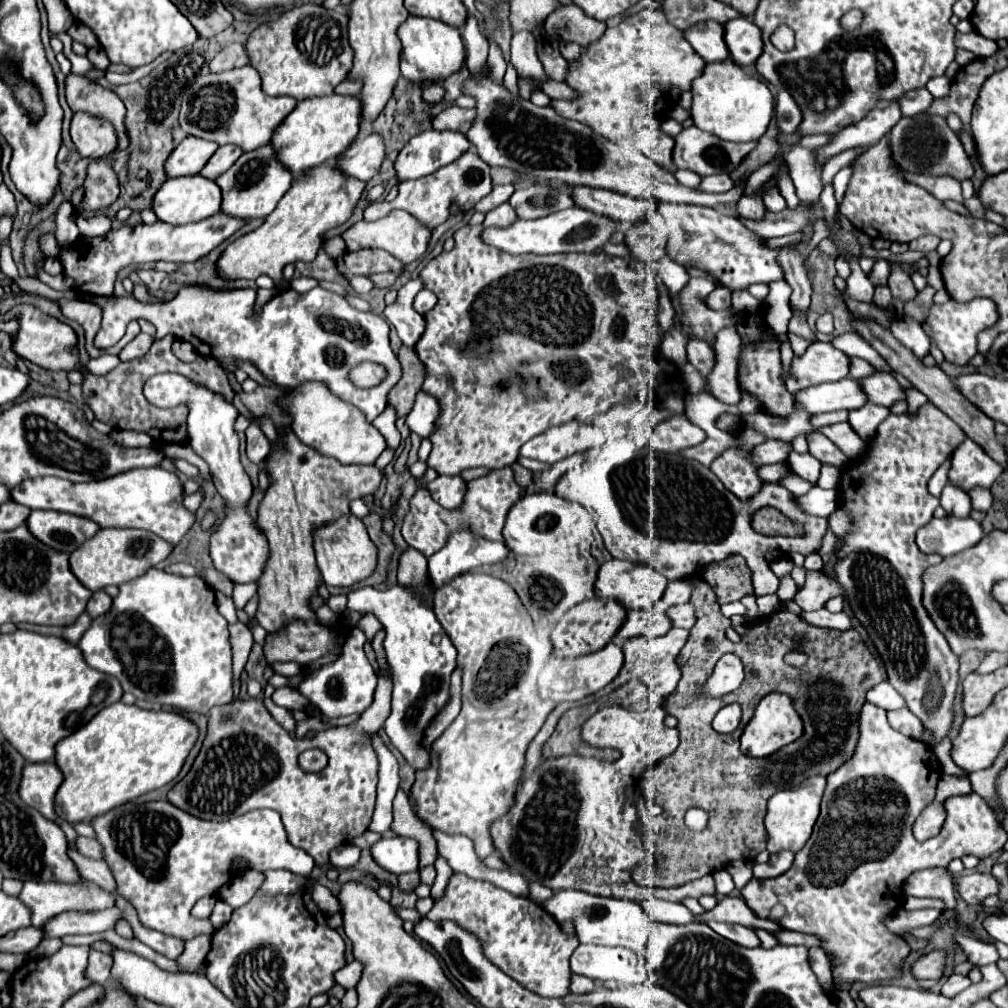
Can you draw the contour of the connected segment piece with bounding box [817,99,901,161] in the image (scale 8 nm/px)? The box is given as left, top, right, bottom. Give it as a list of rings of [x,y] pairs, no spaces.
[[[893,99],[889,107],[885,109],[873,109],[865,119],[841,129],[835,137],[833,143],[825,149],[817,151],[819,161],[825,161],[827,157],[849,149],[849,147],[869,147],[877,143],[891,127],[901,119],[901,109],[899,109],[899,99]]]

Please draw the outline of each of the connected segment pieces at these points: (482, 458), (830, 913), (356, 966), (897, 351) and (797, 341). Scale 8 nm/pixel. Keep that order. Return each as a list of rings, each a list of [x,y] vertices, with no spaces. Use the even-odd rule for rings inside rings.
[[[463,227],[461,231],[457,231],[455,233],[455,247],[453,247],[453,239],[447,239],[445,241],[445,245],[443,245],[443,251],[449,251],[449,253],[445,253],[445,255],[439,255],[439,257],[435,257],[435,259],[431,259],[423,269],[421,269],[421,273],[419,273],[419,279],[423,281],[423,287],[425,289],[429,289],[429,291],[433,291],[435,295],[437,295],[437,305],[431,309],[431,311],[427,311],[425,313],[425,331],[423,331],[423,335],[419,337],[419,341],[415,343],[415,351],[417,351],[417,357],[419,357],[419,361],[425,365],[425,381],[423,381],[423,385],[421,385],[421,391],[425,391],[425,393],[429,393],[429,395],[433,395],[435,399],[437,399],[437,403],[439,403],[439,407],[441,407],[441,413],[439,413],[439,417],[437,417],[437,427],[435,427],[435,431],[429,435],[429,441],[433,443],[433,451],[431,451],[431,455],[429,455],[429,459],[427,459],[427,465],[429,467],[433,467],[437,473],[447,473],[447,475],[459,475],[463,469],[471,469],[471,467],[503,467],[503,465],[507,465],[507,463],[515,463],[517,461],[517,447],[521,447],[525,441],[529,441],[529,439],[533,439],[535,435],[539,435],[541,431],[547,431],[549,427],[555,427],[555,425],[563,425],[563,423],[569,423],[569,421],[581,421],[581,423],[593,423],[599,415],[603,415],[603,413],[607,413],[613,405],[619,405],[619,403],[627,403],[627,401],[633,401],[633,399],[639,399],[639,385],[641,385],[641,381],[647,381],[647,385],[649,387],[653,387],[653,389],[657,389],[659,385],[661,385],[661,369],[663,369],[663,399],[667,399],[669,395],[685,395],[685,381],[683,381],[683,377],[681,377],[681,371],[679,371],[679,367],[675,365],[675,363],[671,363],[671,361],[667,361],[661,353],[659,353],[659,345],[661,345],[661,335],[659,335],[659,321],[657,321],[657,297],[659,297],[659,290],[656,287],[652,286],[653,277],[651,274],[648,274],[647,270],[648,266],[643,269],[643,271],[633,271],[633,269],[629,269],[627,267],[627,259],[631,259],[631,256],[627,258],[623,257],[609,257],[609,255],[605,255],[605,253],[565,253],[565,255],[509,255],[509,253],[503,253],[503,251],[497,251],[495,247],[489,247],[489,245],[485,245],[485,243],[481,243],[481,239],[479,239],[479,233],[481,233],[481,229],[483,227]],[[515,375],[519,375],[519,377],[525,377],[525,375],[537,375],[539,379],[541,379],[541,389],[543,389],[543,393],[545,393],[545,399],[541,399],[541,401],[527,401],[525,397],[523,397],[523,393],[519,391],[519,387],[511,387],[511,389],[499,389],[499,381],[501,379],[505,379],[505,377],[515,377]]]
[[[867,701],[859,715],[859,741],[853,757],[837,771],[827,775],[821,815],[815,823],[813,835],[795,855],[795,861],[787,873],[763,881],[751,879],[741,889],[745,903],[753,909],[753,913],[757,913],[757,917],[763,919],[769,917],[769,911],[775,903],[783,903],[787,913],[781,917],[781,927],[819,935],[823,939],[821,949],[831,951],[839,959],[839,965],[833,971],[835,981],[871,983],[895,977],[909,953],[909,947],[901,937],[889,933],[883,927],[883,919],[903,903],[903,881],[917,869],[935,865],[947,867],[949,861],[963,855],[975,855],[979,859],[989,857],[991,853],[1001,851],[1007,841],[1007,833],[997,819],[997,811],[979,795],[949,797],[945,801],[947,817],[939,835],[923,843],[917,841],[911,833],[911,825],[921,815],[921,811],[933,803],[937,779],[939,771],[931,763],[929,747],[891,729],[887,723],[887,713]]]
[[[354,960],[335,973],[335,982],[345,987],[346,990],[355,988],[361,978],[362,971],[362,963]]]
[[[853,319],[853,325],[855,325],[855,329],[871,343],[871,347],[877,349],[877,353],[887,361],[887,365],[889,365],[893,371],[897,371],[897,373],[901,373],[905,379],[909,379],[921,393],[927,395],[927,399],[929,399],[935,407],[939,407],[947,417],[951,417],[951,419],[965,431],[967,437],[971,437],[975,443],[979,443],[979,445],[991,455],[991,459],[995,459],[997,463],[1003,465],[1003,469],[1007,469],[1007,451],[1005,451],[1005,447],[995,439],[993,421],[991,421],[985,413],[977,411],[977,407],[973,407],[973,405],[957,391],[955,383],[953,383],[939,367],[925,367],[911,351],[907,351],[907,349],[891,335],[889,329],[883,329],[883,327],[879,327],[877,323],[861,323],[861,321]]]
[[[787,333],[789,335],[789,341],[791,341],[791,347],[793,347],[793,353],[795,355],[799,355],[801,351],[805,351],[807,347],[809,347],[809,339],[805,339],[805,337],[801,337],[801,335],[795,335],[795,333]]]

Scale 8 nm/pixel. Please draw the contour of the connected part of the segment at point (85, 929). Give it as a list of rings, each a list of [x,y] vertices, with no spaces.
[[[111,907],[105,911],[65,911],[49,919],[41,929],[45,937],[63,937],[63,935],[77,935],[77,933],[103,933],[113,929],[115,921],[123,915]]]

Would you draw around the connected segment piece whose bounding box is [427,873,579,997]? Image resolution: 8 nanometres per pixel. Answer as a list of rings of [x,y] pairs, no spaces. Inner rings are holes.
[[[453,873],[447,891],[433,903],[429,919],[453,919],[483,939],[483,951],[509,977],[541,997],[563,997],[569,993],[571,969],[569,957],[579,945],[576,934],[565,933],[561,925],[537,903],[497,889],[491,883],[469,879],[465,873]]]

